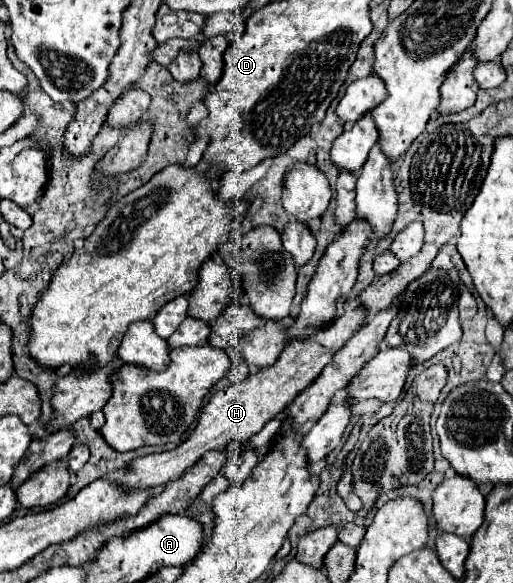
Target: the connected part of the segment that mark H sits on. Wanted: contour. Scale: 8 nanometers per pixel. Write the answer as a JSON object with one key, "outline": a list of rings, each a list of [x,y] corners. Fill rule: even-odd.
{"outline":[[[352,301],[346,305],[346,311],[336,317],[336,321],[330,321],[324,329],[318,329],[316,335],[308,339],[296,339],[290,341],[276,363],[258,369],[258,373],[250,375],[246,381],[240,385],[230,385],[226,389],[220,389],[208,405],[202,409],[200,421],[194,429],[194,433],[176,449],[164,451],[164,453],[152,453],[146,457],[140,457],[132,461],[130,473],[122,479],[118,479],[120,485],[124,487],[136,487],[136,489],[148,489],[148,487],[158,487],[174,477],[178,477],[184,469],[192,467],[194,463],[204,457],[208,451],[218,451],[224,449],[230,441],[242,441],[246,443],[252,435],[256,435],[266,421],[274,417],[284,417],[288,405],[306,389],[314,383],[314,379],[322,373],[322,369],[332,361],[334,353],[344,347],[344,343],[364,325],[368,311],[362,303]]]}

